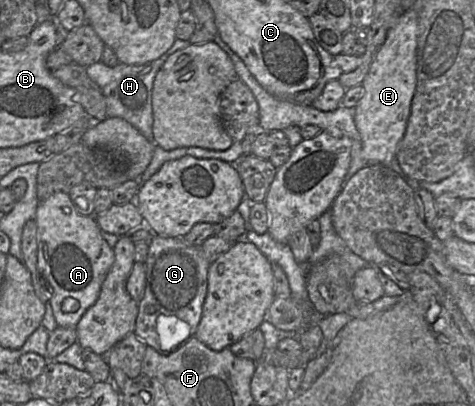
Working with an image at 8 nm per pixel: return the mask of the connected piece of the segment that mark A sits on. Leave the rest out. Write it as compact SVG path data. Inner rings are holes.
M55 193L46 200L39 202L34 220L37 225L37 269L44 282L52 287L48 302L52 307L57 326L75 328L83 314L98 299L102 283L115 260L113 248L103 239L95 216L79 214L67 193ZM65 298L76 299L79 302L78 310L64 313L61 310L61 304Z

